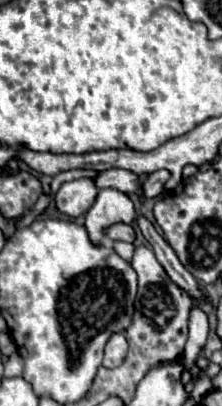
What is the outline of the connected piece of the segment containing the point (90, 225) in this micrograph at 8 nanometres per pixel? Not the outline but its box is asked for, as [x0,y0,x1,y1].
[85,188,135,246]

